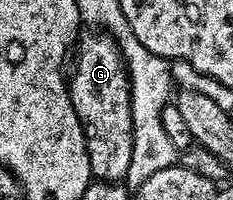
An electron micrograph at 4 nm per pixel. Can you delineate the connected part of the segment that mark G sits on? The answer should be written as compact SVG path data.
M89 29L78 38L71 55L71 67L72 63L73 75L71 71L67 86L71 105L85 134L93 179L102 183L121 183L127 177L127 169L131 166L133 144L131 93L125 59L111 36L100 29Z

